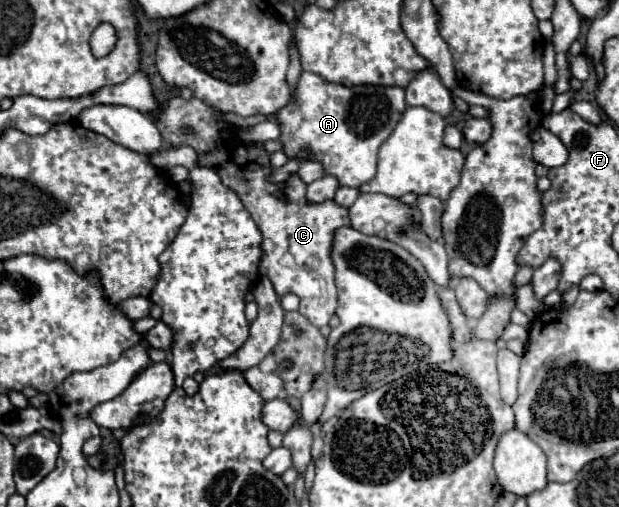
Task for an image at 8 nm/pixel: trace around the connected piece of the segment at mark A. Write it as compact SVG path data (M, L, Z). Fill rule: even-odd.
M301 72L291 100L277 112L277 122L281 126L279 142L287 158L295 158L299 152L307 152L307 160L319 162L327 176L337 178L339 186L359 188L377 174L377 150L389 138L397 126L405 104L405 90L401 86L343 86L335 82L325 82L313 72Z

